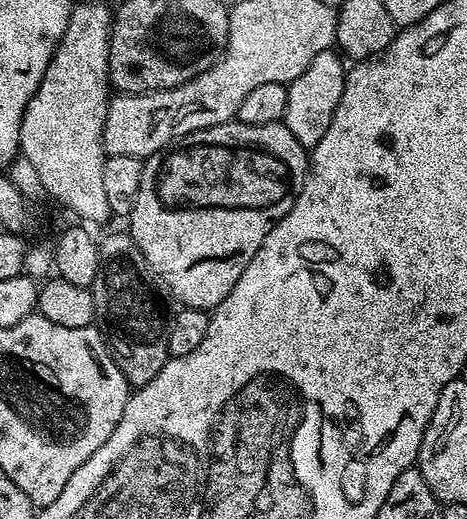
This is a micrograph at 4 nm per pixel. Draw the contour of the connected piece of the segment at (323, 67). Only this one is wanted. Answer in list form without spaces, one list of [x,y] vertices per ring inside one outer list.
[[[331,49],[324,53],[316,53],[312,65],[300,73],[286,88],[288,93],[288,109],[284,113],[282,123],[300,141],[300,145],[313,149],[324,137],[328,125],[332,121],[332,113],[336,113],[336,105],[340,105],[340,96],[344,93],[348,67],[343,56],[337,50]]]

